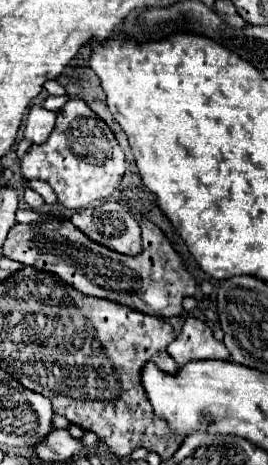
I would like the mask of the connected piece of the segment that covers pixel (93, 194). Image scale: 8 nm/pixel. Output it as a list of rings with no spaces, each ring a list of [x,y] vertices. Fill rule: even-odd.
[[[81,99],[67,101],[63,111],[57,113],[57,123],[49,139],[41,145],[33,143],[29,151],[21,157],[21,175],[27,181],[31,179],[47,181],[57,193],[59,203],[65,205],[67,209],[83,209],[95,201],[107,201],[107,197],[117,189],[125,173],[125,155],[121,147],[117,143],[115,145],[105,143],[105,147],[101,147],[101,133],[95,135],[95,125],[91,135],[85,133],[87,129],[83,131],[75,129],[71,133],[69,115],[75,115],[75,109],[79,109],[77,115],[95,115],[91,111],[85,111],[83,103],[85,101]]]

